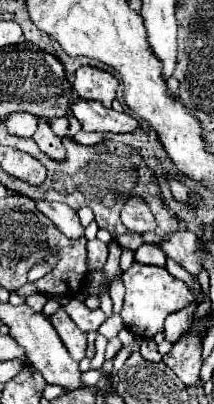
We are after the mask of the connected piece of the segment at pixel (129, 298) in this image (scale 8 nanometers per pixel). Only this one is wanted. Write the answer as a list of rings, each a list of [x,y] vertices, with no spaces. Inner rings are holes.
[[[134,263],[124,275],[124,307],[122,307],[122,319],[126,323],[126,327],[136,335],[136,337],[146,337],[152,339],[156,333],[162,333],[162,325],[164,319],[174,313],[184,309],[186,305],[198,301],[198,295],[180,279],[174,279],[164,267],[156,267],[156,265],[140,265]]]

